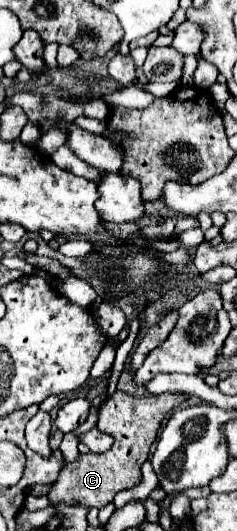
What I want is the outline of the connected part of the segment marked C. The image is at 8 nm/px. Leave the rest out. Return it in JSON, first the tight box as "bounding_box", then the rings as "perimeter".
{"bounding_box":[48,391,186,507],"perimeter":[[[116,391],[110,395],[100,407],[98,429],[102,433],[110,433],[114,437],[114,445],[106,453],[88,453],[78,455],[76,461],[68,463],[58,481],[52,485],[48,499],[50,503],[80,503],[86,507],[104,507],[114,499],[114,495],[122,489],[130,489],[140,483],[140,465],[148,459],[150,447],[156,441],[162,419],[168,411],[176,409],[186,395],[148,395],[148,397],[132,397],[124,391]]]}

